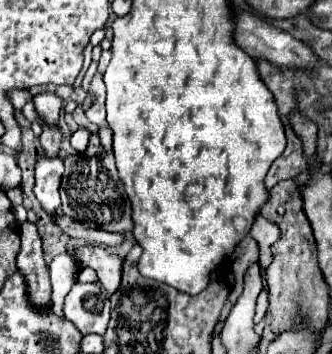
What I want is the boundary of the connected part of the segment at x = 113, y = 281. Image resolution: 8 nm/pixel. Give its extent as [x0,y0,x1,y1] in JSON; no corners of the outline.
[72,244,122,294]

